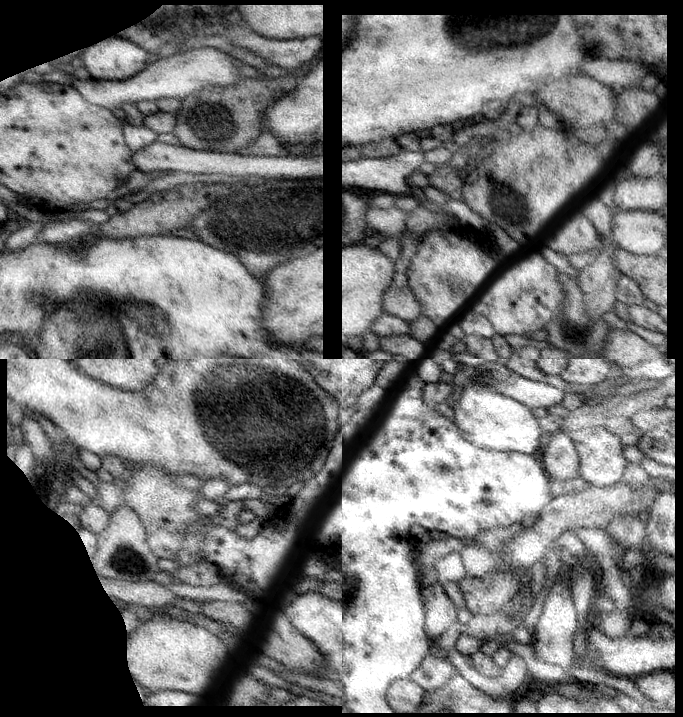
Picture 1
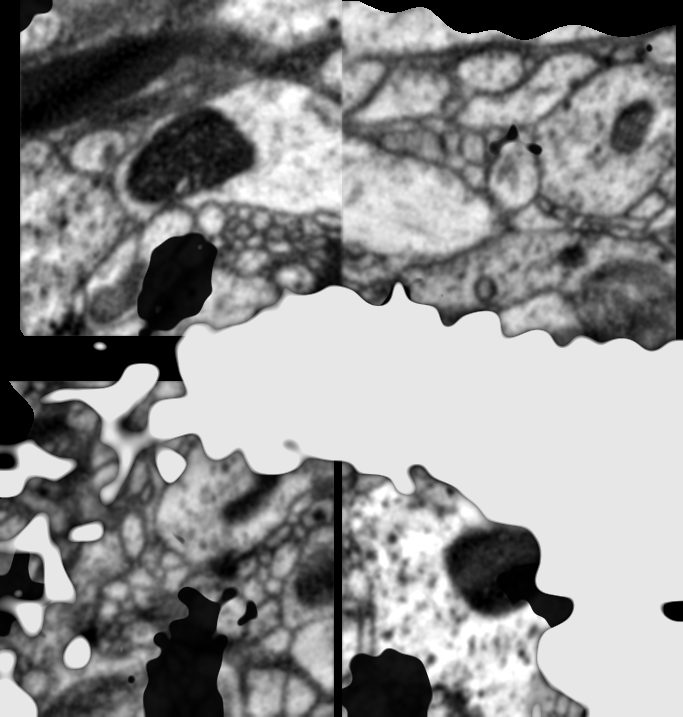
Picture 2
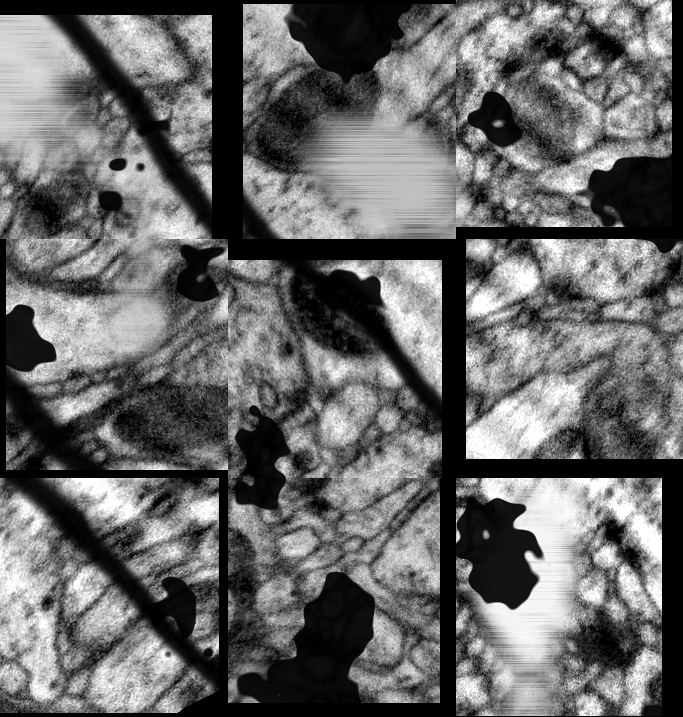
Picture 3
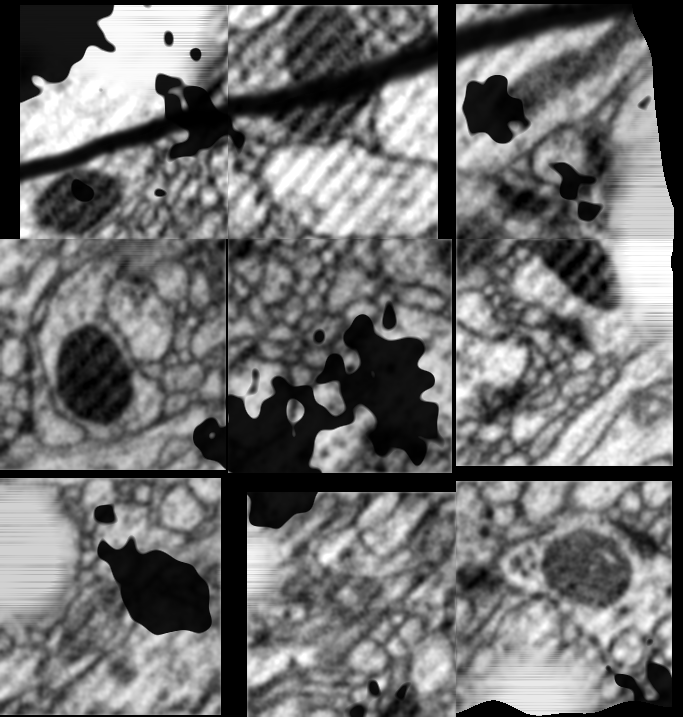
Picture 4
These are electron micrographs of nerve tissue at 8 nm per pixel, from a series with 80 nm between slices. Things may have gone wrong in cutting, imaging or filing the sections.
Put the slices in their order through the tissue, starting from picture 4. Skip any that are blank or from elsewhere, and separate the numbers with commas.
4, 1, 3, 2

